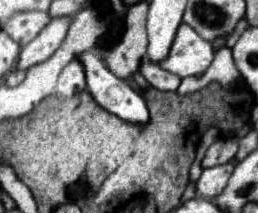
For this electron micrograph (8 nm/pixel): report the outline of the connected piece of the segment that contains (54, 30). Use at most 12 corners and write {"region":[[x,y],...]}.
{"region":[[51,18],[21,48],[19,70],[51,58],[65,40],[71,18]]}

